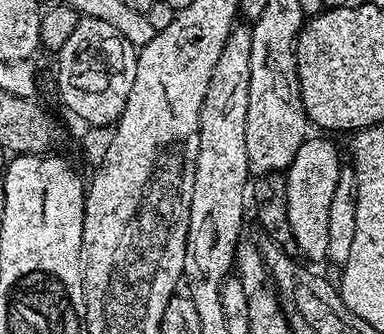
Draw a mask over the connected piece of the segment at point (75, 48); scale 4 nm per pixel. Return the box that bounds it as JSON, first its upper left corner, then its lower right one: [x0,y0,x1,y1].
[56,16,137,126]

